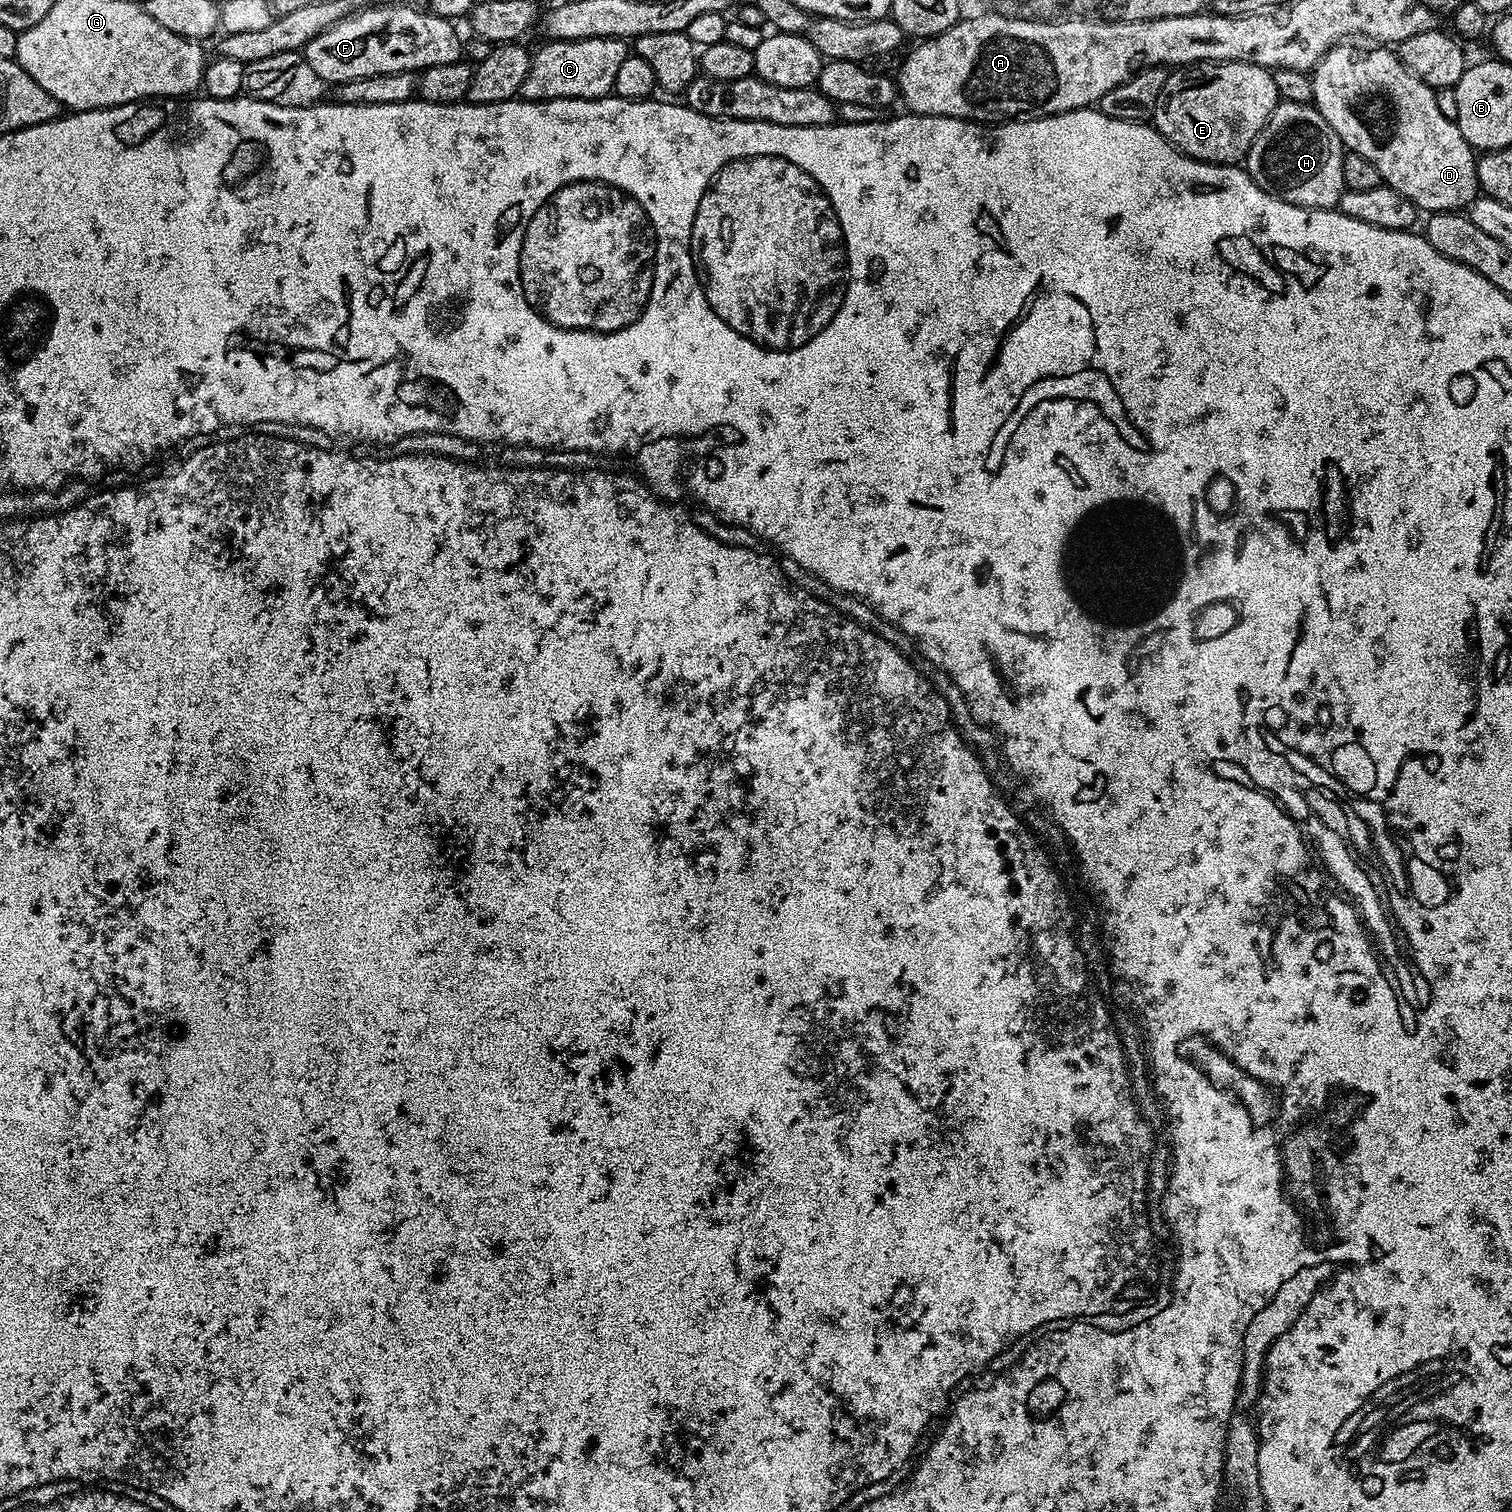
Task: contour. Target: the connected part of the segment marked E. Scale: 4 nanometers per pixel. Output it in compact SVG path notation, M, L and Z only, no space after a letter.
M1241 60L1205 62L1169 71L1150 120L1184 155L1210 164L1236 166L1247 157L1254 138L1269 124L1270 114L1281 99L1276 77L1269 69Z

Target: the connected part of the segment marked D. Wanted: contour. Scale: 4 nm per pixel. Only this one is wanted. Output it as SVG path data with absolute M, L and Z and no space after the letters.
M1344 42L1339 46L1330 49L1322 60L1319 60L1311 73L1312 82L1312 98L1311 103L1322 116L1326 118L1326 122L1330 122L1330 126L1334 126L1334 130L1338 134L1338 138L1344 144L1345 149L1349 152L1357 152L1362 154L1362 158L1366 158L1366 162L1374 162L1374 166L1378 166L1378 174L1381 181L1388 187L1398 190L1398 194L1402 194L1406 198L1410 198L1410 202L1416 205L1417 209L1423 210L1425 213L1434 212L1460 212L1467 209L1468 205L1476 199L1481 191L1478 182L1478 174L1476 173L1477 153L1466 142L1466 138L1462 138L1462 130L1458 130L1455 120L1446 118L1446 114L1442 114L1442 110L1438 110L1438 102L1436 101L1436 89L1432 88L1426 82L1422 82L1411 70L1402 63L1399 55L1391 47L1388 46L1368 46L1372 48L1351 48L1351 43Z

